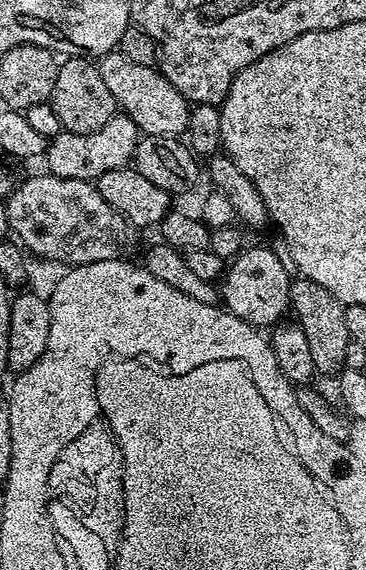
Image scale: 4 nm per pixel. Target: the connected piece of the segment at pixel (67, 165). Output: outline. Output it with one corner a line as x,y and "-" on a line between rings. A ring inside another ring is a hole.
116,113
105,125
92,133
77,135
63,131
56,138
49,140
44,156
45,165
52,175
62,178
80,178
96,181
112,169
127,166
133,160
134,150
138,144
140,132
138,126
125,113

